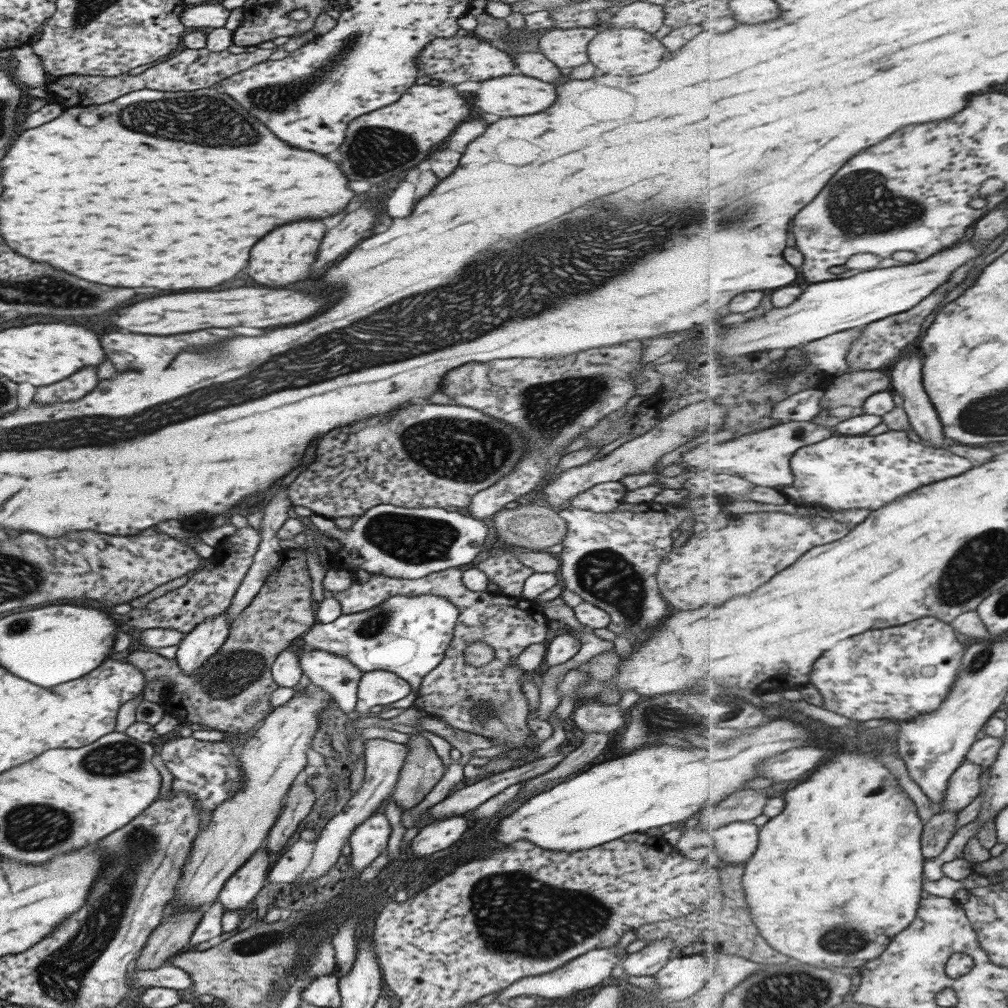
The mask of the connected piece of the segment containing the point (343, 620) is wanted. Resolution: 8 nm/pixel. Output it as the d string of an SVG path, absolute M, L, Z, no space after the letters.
M397 594L363 612L342 614L333 622L313 623L299 637L304 648L322 650L344 658L359 670L386 670L409 683L416 692L422 678L433 670L449 648L459 611L446 598L435 594Z

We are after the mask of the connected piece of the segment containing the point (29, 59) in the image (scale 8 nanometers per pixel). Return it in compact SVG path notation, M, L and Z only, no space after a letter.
M29 44L11 47L10 55L18 61L11 77L16 78L27 88L37 88L45 85L48 78L44 74L41 60L33 54Z

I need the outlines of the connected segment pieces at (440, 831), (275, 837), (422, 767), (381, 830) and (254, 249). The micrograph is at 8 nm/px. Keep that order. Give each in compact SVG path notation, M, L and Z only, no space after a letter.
M455 816L447 818L447 820L435 821L429 826L423 826L417 836L411 840L411 853L417 857L425 856L433 858L440 852L451 847L457 842L463 832L467 833L470 828L471 821L464 819L463 816Z
M303 776L298 777L290 785L283 801L282 810L268 831L263 845L273 860L295 832L299 823L310 812L314 799L314 794L306 785Z
M419 731L408 735L411 737L405 743L408 753L391 793L400 815L421 802L446 770L429 741L419 735Z
M381 811L371 814L365 822L355 826L349 836L350 865L356 872L362 872L377 856L386 852L390 826Z
M297 220L273 228L269 234L259 238L251 246L249 262L247 262L251 270L247 270L247 276L267 286L281 286L281 284L305 280L309 276L309 264L315 260L321 236L323 236L323 224L319 220Z

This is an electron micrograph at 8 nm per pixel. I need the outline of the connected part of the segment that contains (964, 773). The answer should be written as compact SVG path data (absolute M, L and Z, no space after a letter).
M965 761L950 778L943 812L961 812L982 793L985 767L973 761Z

